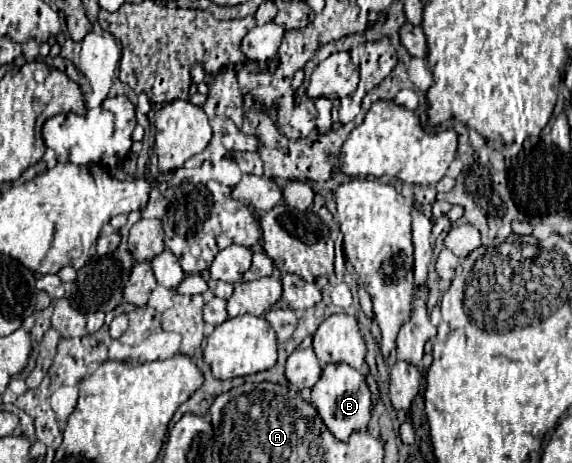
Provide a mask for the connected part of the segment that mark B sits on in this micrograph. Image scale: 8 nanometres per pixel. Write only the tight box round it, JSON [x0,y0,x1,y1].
[312,363,372,441]

